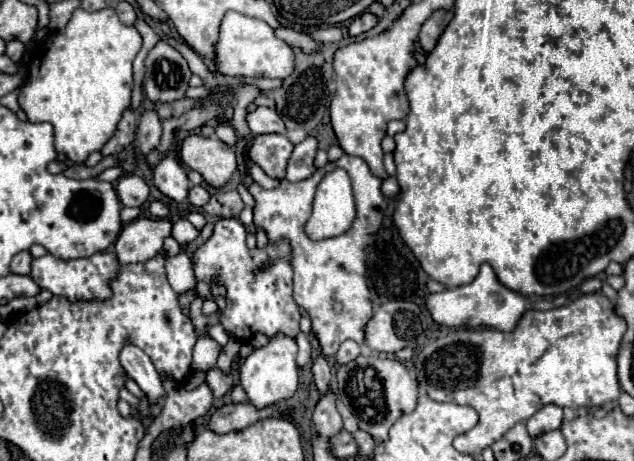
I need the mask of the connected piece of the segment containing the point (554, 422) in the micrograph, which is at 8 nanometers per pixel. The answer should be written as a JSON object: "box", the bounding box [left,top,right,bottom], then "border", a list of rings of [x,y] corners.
{"box":[528,404,562,438],"border":[[[548,404],[548,406],[542,406],[528,422],[528,434],[532,438],[544,434],[544,432],[550,432],[550,430],[556,430],[560,428],[562,424],[562,408],[560,406],[554,406],[554,404]]]}

